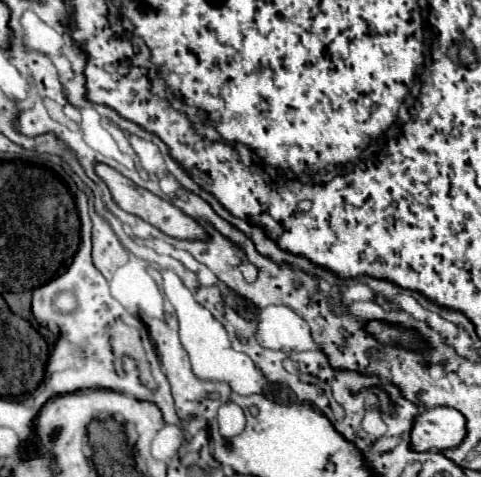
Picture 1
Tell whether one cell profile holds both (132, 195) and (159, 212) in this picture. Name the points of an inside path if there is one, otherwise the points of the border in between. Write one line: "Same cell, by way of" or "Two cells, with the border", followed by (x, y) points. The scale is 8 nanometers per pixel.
Same cell, by way of (145, 205)

